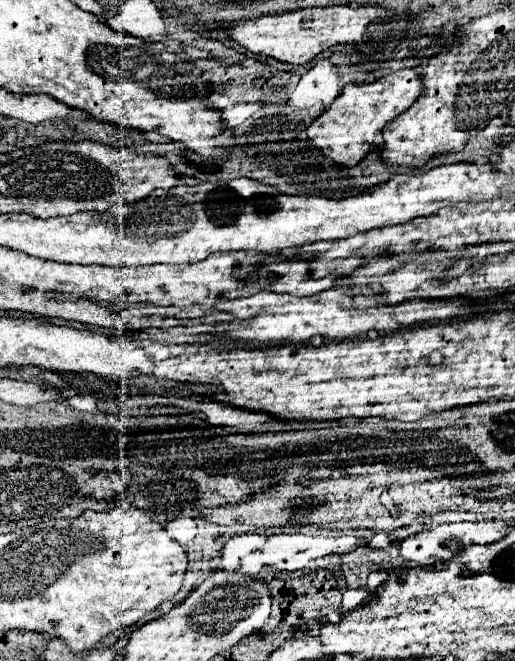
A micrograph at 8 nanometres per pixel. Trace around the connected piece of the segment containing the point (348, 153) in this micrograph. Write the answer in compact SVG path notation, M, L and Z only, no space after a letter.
M414 68L392 72L390 76L376 80L372 84L348 84L344 92L334 100L334 104L320 114L306 130L310 146L318 148L328 160L340 166L356 166L366 154L374 150L376 134L384 130L398 114L408 110L412 102L422 94L422 80Z

